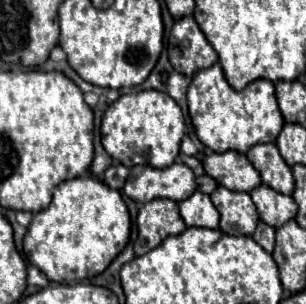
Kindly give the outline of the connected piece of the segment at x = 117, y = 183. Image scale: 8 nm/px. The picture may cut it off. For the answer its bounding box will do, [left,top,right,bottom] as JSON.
[104,164,128,190]

